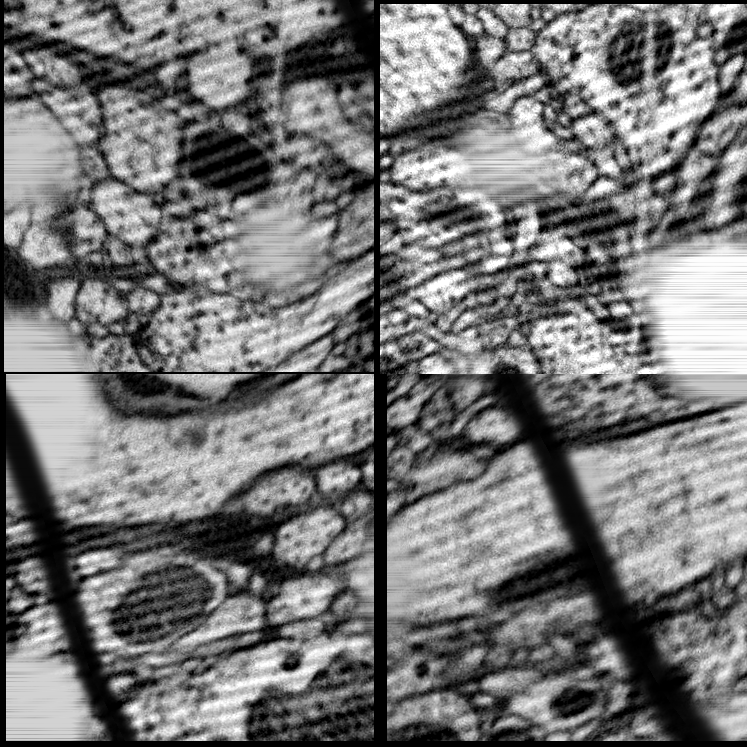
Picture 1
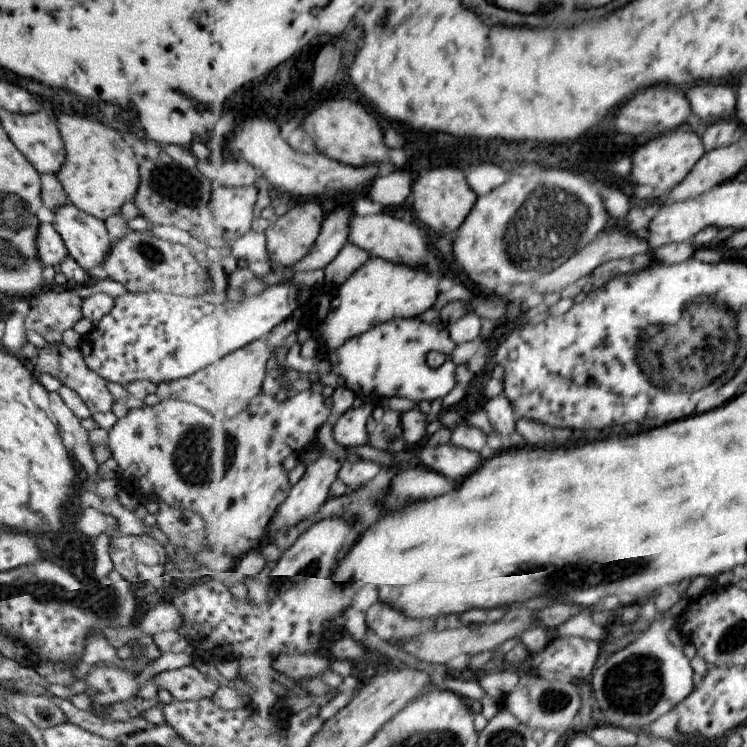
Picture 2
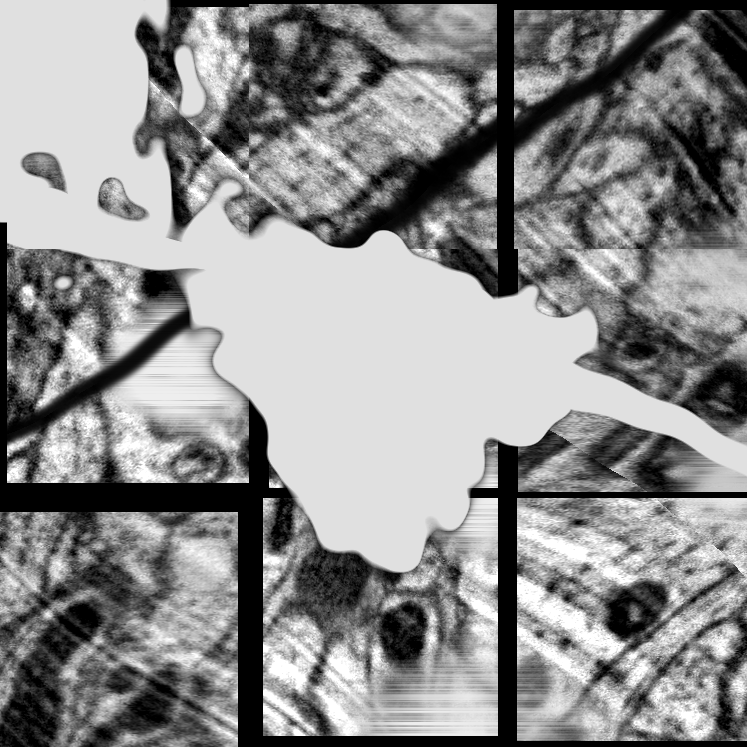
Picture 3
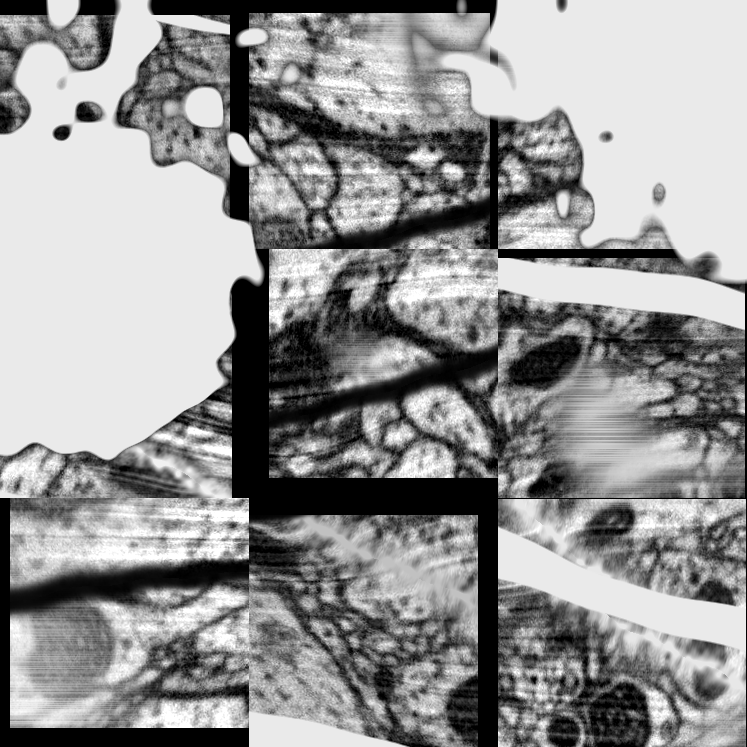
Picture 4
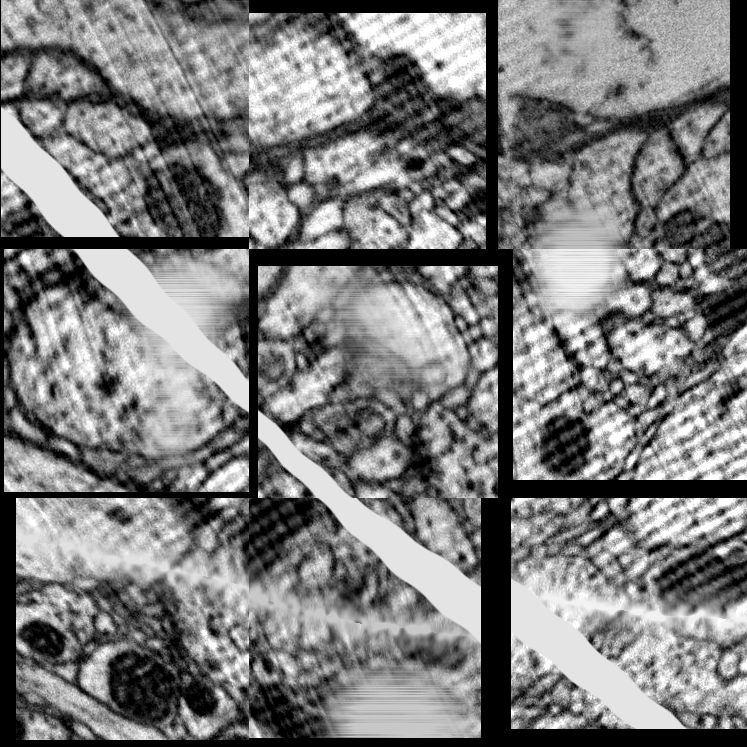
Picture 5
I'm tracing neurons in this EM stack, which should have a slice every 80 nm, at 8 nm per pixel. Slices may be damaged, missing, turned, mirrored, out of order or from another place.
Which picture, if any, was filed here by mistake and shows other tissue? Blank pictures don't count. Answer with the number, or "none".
3

